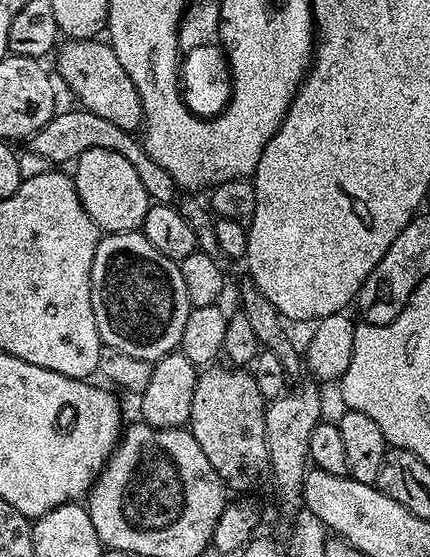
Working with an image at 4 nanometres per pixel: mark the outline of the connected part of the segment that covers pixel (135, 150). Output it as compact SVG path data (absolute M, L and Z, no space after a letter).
M73 109L66 110L63 114L62 111L55 113L54 118L48 120L44 128L40 128L40 132L36 132L28 139L32 153L39 154L46 164L62 164L58 162L70 164L92 148L104 148L108 152L116 152L124 156L124 160L128 160L132 168L136 168L136 176L140 176L144 192L148 192L148 196L155 203L170 204L175 201L176 183L172 180L172 176L168 176L168 172L164 172L164 168L160 168L160 164L156 164L156 160L148 156L145 145L139 139L137 142L131 131L120 128L120 124L112 124L112 120L104 120L104 116L96 116L96 112L91 110Z

